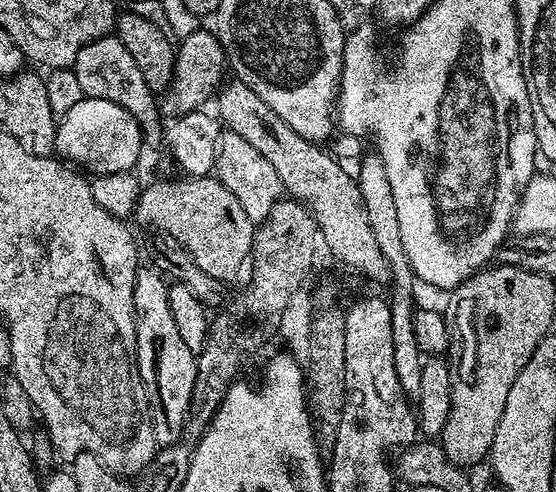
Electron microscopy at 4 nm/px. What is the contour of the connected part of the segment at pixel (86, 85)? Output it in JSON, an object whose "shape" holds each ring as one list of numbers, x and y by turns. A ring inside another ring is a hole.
{"shape":[[115,37,91,39,78,53,74,70,82,84,85,96,89,99,109,99,122,109,126,109,141,125,142,131,149,140,159,140,162,135,162,123,159,123,160,111,156,108,157,96,146,85,146,77,134,65,134,57,126,53,126,45]]}

